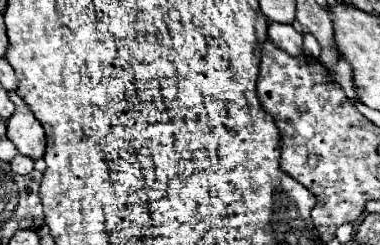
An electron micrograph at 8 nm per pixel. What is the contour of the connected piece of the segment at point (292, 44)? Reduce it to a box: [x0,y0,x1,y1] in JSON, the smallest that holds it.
[268,22,302,56]

